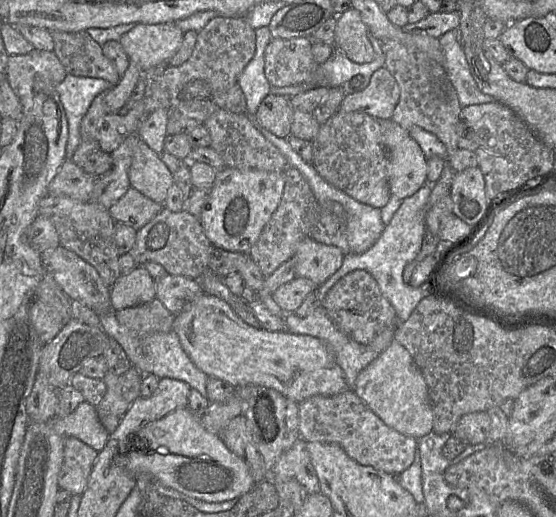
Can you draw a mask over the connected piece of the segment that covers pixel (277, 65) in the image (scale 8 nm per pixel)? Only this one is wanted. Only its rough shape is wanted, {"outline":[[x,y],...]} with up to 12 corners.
{"outline":[[275,38],[264,54],[271,86],[310,83],[309,38]]}

